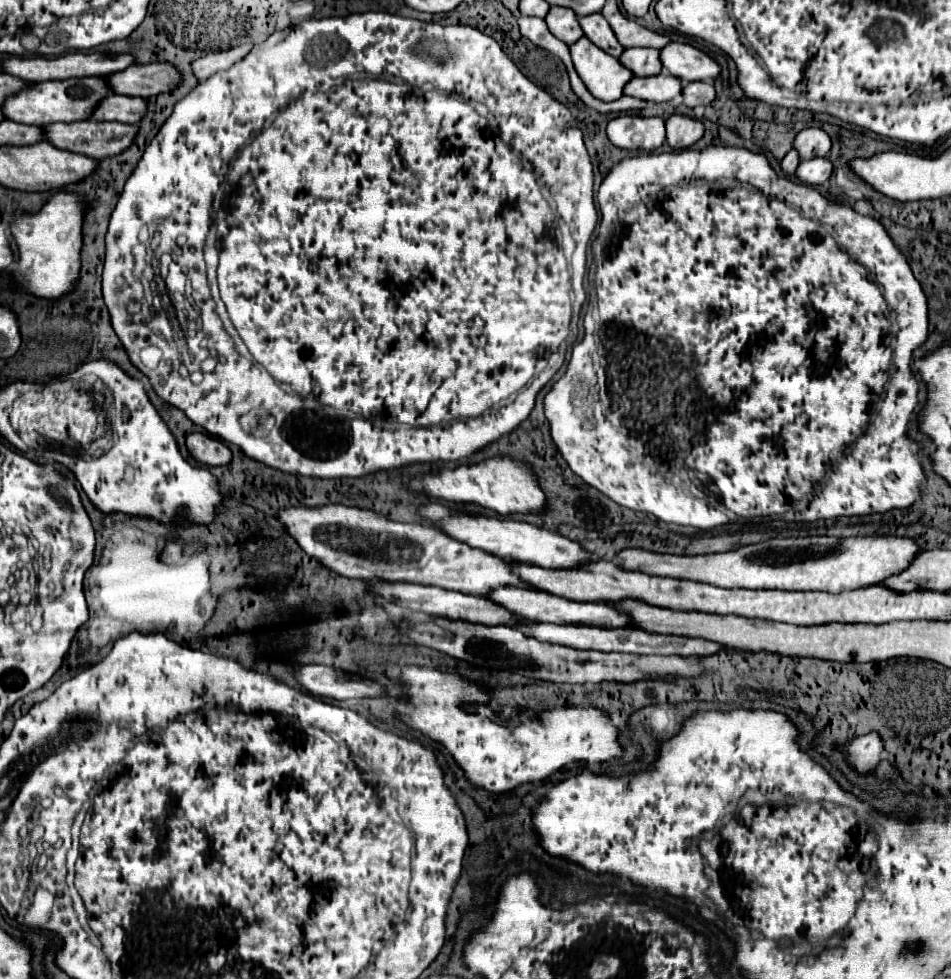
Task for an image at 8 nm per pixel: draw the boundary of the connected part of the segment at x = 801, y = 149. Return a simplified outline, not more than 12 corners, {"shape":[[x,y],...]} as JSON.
{"shape":[[805,128],[793,148],[801,160],[827,156],[831,138],[819,128]]}

